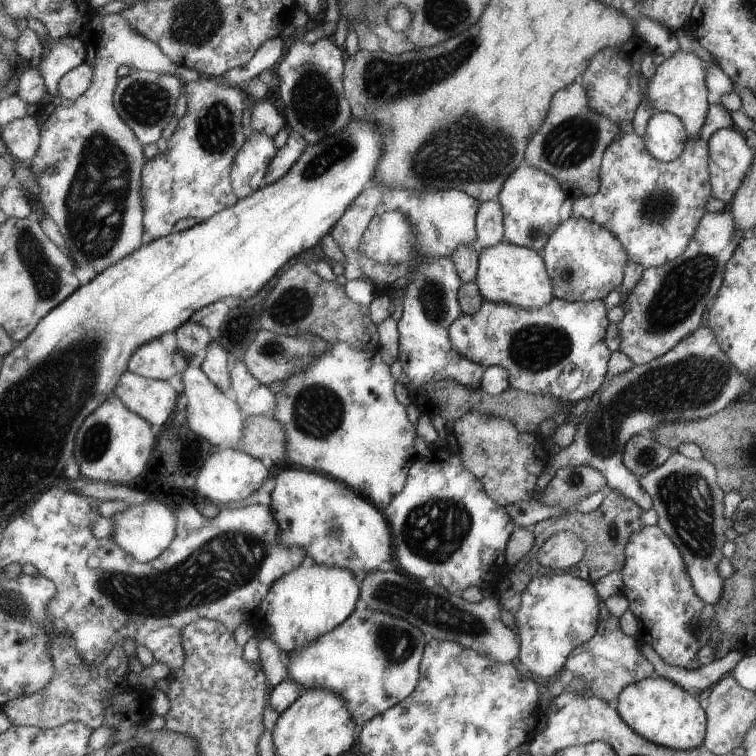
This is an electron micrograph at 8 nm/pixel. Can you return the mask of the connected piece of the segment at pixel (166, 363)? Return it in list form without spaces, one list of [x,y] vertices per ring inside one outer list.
[[[160,338],[138,348],[129,360],[128,370],[140,376],[165,381],[178,372],[174,366],[174,360],[170,358],[170,352],[164,348]]]

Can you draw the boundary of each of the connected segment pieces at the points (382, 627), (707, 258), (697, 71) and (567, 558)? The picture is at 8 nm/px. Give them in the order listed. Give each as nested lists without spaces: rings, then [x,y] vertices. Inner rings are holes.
[[[362,600],[358,601],[357,610],[345,620],[344,623],[316,639],[313,643],[296,648],[286,656],[288,664],[286,671],[288,677],[304,689],[323,688],[330,689],[347,700],[347,707],[354,716],[355,723],[362,727],[381,715],[389,708],[408,698],[417,688],[421,678],[421,664],[426,647],[426,636],[421,629],[409,622],[388,613],[379,613],[364,606]]]
[[[726,209],[719,213],[707,212],[685,252],[662,267],[645,268],[640,282],[630,292],[628,298],[620,301],[625,316],[622,322],[616,324],[621,338],[619,350],[624,352],[635,365],[643,365],[652,363],[654,359],[672,351],[678,341],[692,335],[702,324],[706,306],[717,298],[723,286],[725,268],[743,240],[744,236],[735,231],[735,218],[730,210]]]
[[[678,51],[671,59],[666,59],[649,78],[645,96],[655,113],[673,113],[680,117],[687,133],[698,136],[708,121],[708,85],[705,83],[707,72],[704,62],[695,54]]]
[[[562,531],[541,544],[537,560],[543,568],[564,572],[568,567],[580,563],[585,552],[585,542],[576,533]]]

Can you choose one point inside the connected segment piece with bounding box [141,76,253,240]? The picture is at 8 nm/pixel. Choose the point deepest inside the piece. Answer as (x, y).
(193, 178)

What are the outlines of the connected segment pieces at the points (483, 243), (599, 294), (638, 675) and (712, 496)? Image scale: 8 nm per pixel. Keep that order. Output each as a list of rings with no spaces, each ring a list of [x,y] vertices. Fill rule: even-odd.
[[[498,200],[484,201],[475,216],[476,245],[483,249],[501,243],[505,236],[504,209]]]
[[[568,216],[565,221],[561,222],[561,226],[553,232],[541,254],[549,271],[554,296],[557,299],[570,301],[571,303],[578,301],[583,303],[595,300],[604,301],[609,296],[610,290],[620,286],[620,282],[624,278],[626,262],[630,257],[621,240],[614,236],[614,233],[610,232],[609,229],[595,222],[577,219],[572,216]]]
[[[610,615],[597,628],[597,634],[587,643],[581,644],[570,654],[565,663],[565,672],[583,678],[587,690],[607,703],[616,700],[624,688],[632,683],[640,683],[645,678],[655,676],[652,664],[642,656],[640,637],[628,636],[620,628],[618,619]]]
[[[676,451],[669,459],[658,468],[650,471],[648,475],[639,478],[642,488],[652,497],[653,507],[658,513],[659,519],[657,525],[666,532],[674,544],[681,549],[681,555],[684,557],[685,564],[688,566],[688,573],[693,581],[693,587],[698,592],[706,604],[716,606],[721,599],[725,589],[725,579],[718,574],[718,563],[724,557],[722,546],[726,544],[726,530],[724,518],[723,496],[725,492],[720,488],[717,481],[717,468],[711,462],[702,457],[700,459],[690,459],[684,454]]]

